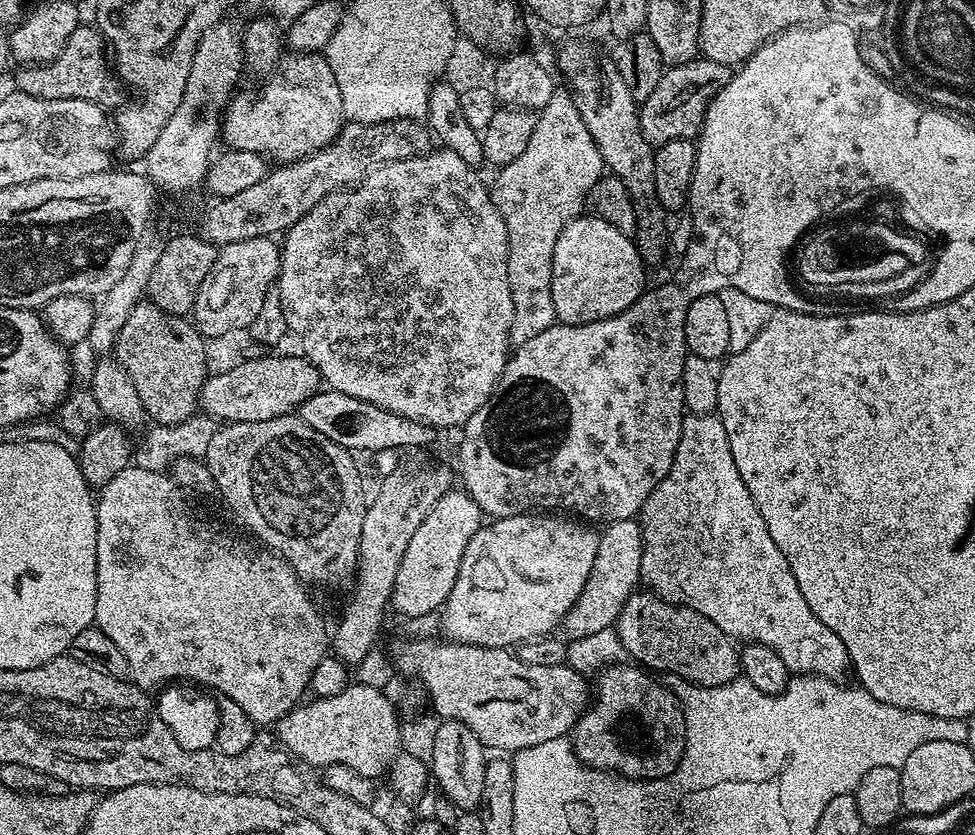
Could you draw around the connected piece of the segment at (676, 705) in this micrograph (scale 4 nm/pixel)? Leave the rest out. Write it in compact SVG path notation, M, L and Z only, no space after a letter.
M640 666L622 667L606 667L599 673L600 685L597 688L595 685L594 699L571 733L572 747L576 749L579 760L589 768L599 768L634 780L663 780L675 772L684 757L684 711L680 709L680 702L672 689L667 688L655 675Z

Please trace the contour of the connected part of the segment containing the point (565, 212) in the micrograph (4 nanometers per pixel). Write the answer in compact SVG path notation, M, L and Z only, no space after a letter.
M558 88L552 93L543 111L550 114L550 124L536 123L526 150L522 150L522 154L518 154L514 162L503 165L497 171L500 173L496 176L496 185L491 185L490 188L496 209L500 211L506 222L510 298L514 298L514 318L508 331L508 338L516 346L530 342L530 338L542 334L542 330L557 323L552 293L554 246L558 242L558 234L562 234L568 222L581 215L588 198L588 191L606 172L602 154L594 138L590 138L590 130L586 130L586 122L582 122L581 115L573 104L572 95L567 89Z

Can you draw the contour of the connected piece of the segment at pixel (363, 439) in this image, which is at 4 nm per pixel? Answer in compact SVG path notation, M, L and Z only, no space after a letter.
M329 388L317 392L302 404L300 417L308 425L313 426L318 434L323 434L336 445L341 445L348 451L358 454L426 446L435 436L438 436L437 429L420 420L382 410L381 407L374 406L372 403L362 402L361 399Z

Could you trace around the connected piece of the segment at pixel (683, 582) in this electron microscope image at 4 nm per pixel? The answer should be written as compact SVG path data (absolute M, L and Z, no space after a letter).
M685 415L674 462L666 478L658 482L650 498L641 506L638 523L640 537L644 539L640 578L647 591L655 592L672 604L684 604L698 610L698 614L710 618L710 622L733 641L770 646L770 650L786 662L789 673L839 681L840 675L849 671L848 651L842 638L810 610L810 602L806 602L802 590L798 590L790 562L786 562L782 550L774 546L774 538L770 538L762 514L746 482L742 482L742 474L738 474L738 466L734 466L730 438L726 438L726 426L719 415Z

